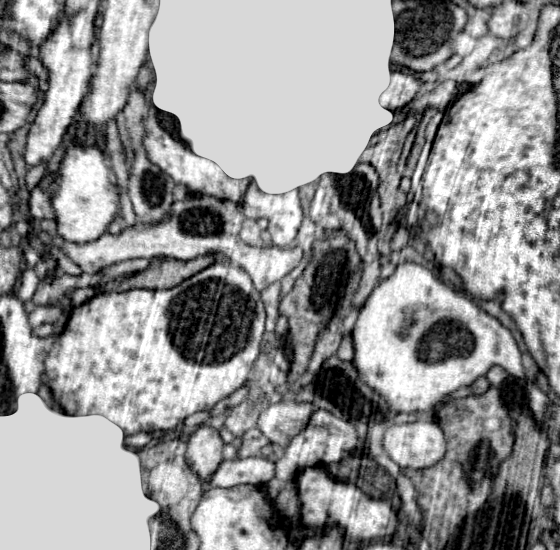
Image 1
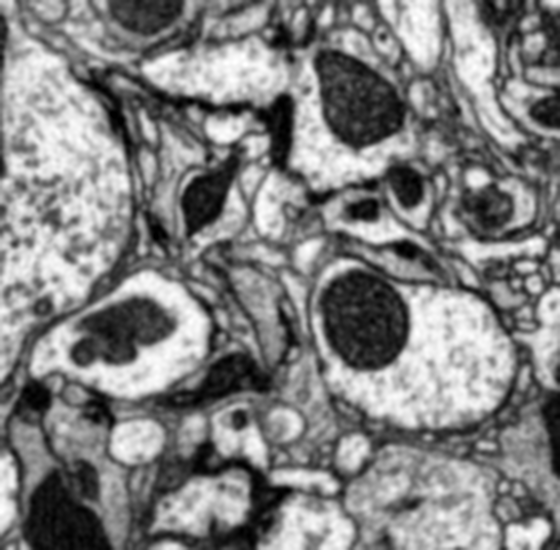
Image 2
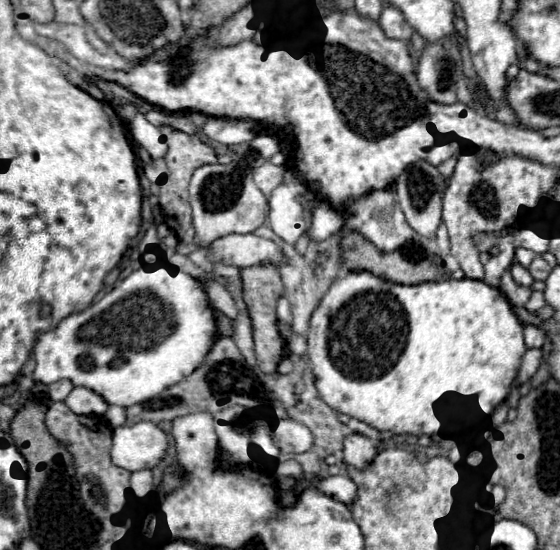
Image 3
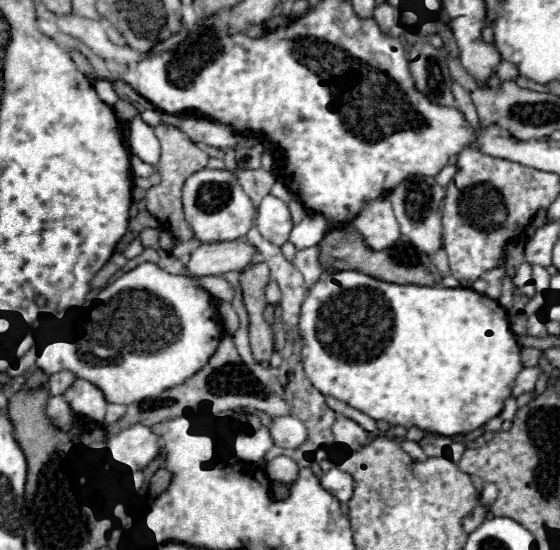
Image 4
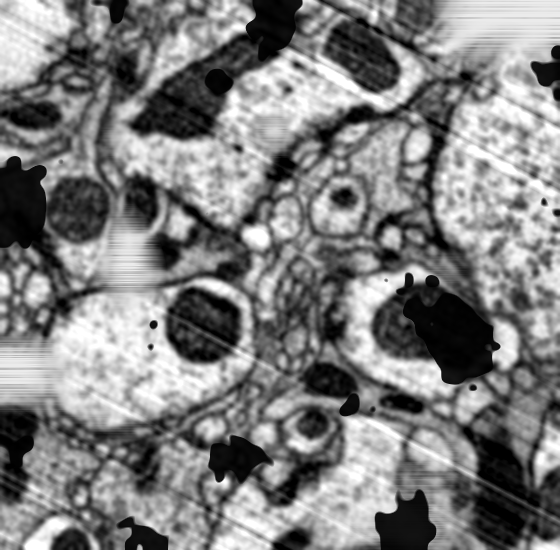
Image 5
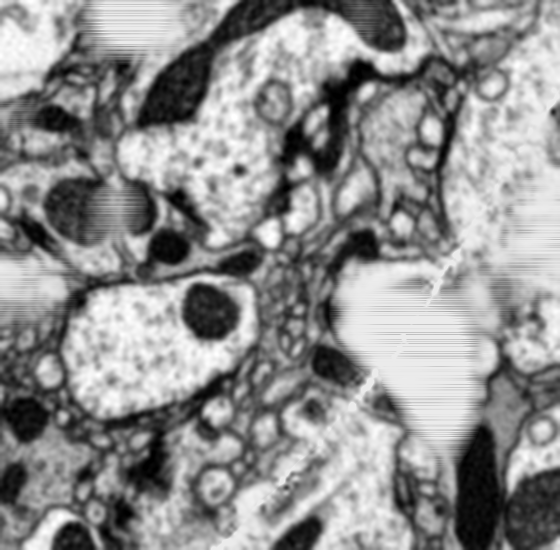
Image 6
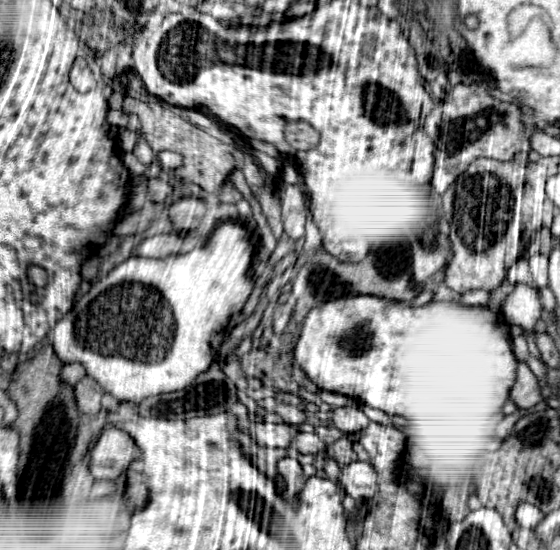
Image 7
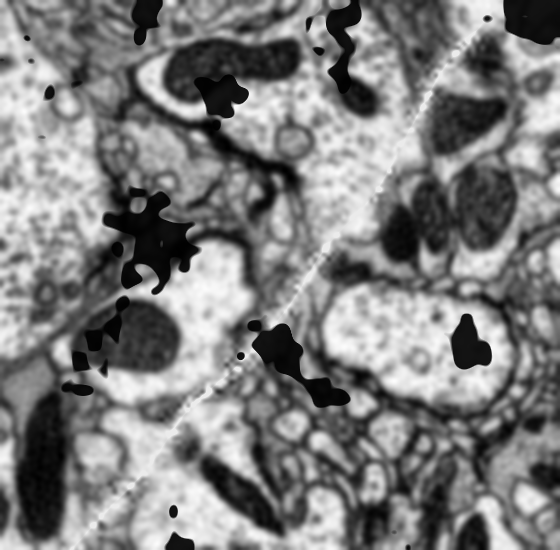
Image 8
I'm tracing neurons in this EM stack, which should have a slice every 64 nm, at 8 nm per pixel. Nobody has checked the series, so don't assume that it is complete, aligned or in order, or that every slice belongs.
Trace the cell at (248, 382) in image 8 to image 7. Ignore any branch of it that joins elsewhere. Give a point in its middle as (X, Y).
(279, 435)

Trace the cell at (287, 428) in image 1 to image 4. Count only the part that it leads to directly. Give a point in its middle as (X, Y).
(288, 432)

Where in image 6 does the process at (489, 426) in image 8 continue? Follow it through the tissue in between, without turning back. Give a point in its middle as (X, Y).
(101, 442)

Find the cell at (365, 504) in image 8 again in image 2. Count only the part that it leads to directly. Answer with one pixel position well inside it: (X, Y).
(322, 483)

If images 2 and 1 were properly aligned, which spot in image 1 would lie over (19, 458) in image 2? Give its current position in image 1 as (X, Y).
(538, 455)

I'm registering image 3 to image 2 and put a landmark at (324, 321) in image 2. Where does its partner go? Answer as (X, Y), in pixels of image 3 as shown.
(321, 337)

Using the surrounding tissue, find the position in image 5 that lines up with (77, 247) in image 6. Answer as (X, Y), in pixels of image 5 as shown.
(70, 251)

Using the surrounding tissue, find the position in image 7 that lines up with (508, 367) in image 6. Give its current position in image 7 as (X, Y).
(40, 349)

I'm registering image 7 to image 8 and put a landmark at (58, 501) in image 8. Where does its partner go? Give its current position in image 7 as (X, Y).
(59, 497)

